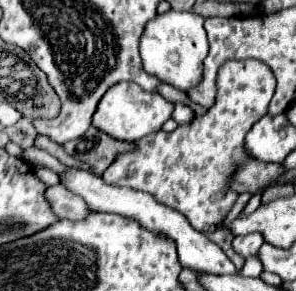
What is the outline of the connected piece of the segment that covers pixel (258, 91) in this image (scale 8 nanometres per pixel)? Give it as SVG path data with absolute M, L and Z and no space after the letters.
M227 61L217 73L217 99L213 107L171 133L161 129L135 141L135 151L119 155L103 173L103 181L149 191L159 203L181 211L197 231L219 225L239 199L239 193L231 191L227 179L231 179L235 163L249 159L243 151L243 135L247 135L253 123L267 115L273 91L275 77L263 61Z

